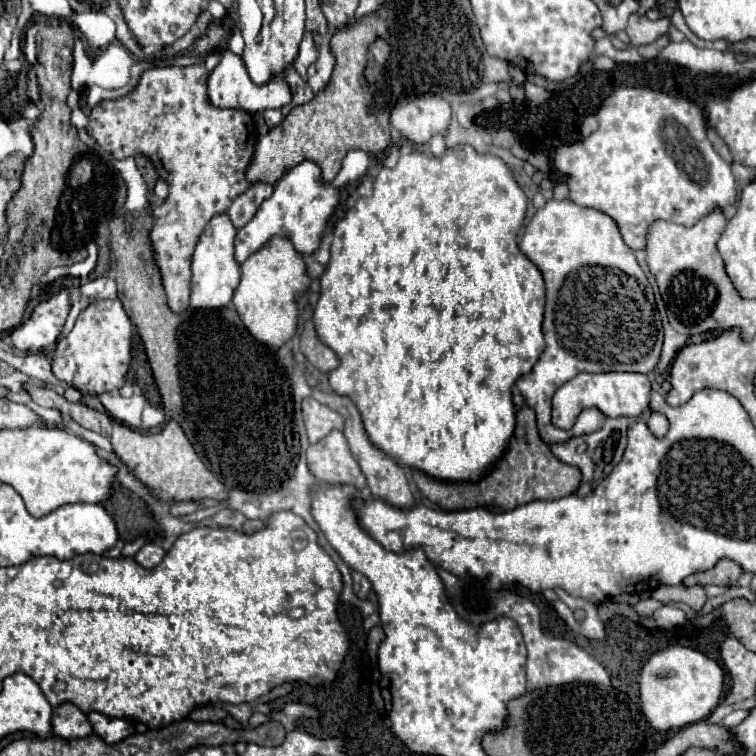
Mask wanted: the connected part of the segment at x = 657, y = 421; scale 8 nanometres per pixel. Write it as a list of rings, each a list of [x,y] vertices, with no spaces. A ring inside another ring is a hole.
[[[651,412],[649,420],[647,420],[647,426],[655,436],[663,436],[669,430],[669,422],[667,422],[665,414],[661,414],[661,412]]]

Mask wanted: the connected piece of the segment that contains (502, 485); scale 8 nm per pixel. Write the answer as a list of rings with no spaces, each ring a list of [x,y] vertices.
[[[521,408],[517,414],[517,426],[511,438],[509,452],[497,462],[497,466],[479,482],[461,482],[445,484],[433,478],[427,478],[423,472],[413,472],[417,488],[425,498],[443,506],[443,510],[469,510],[469,508],[491,508],[491,510],[509,510],[533,500],[555,500],[569,494],[575,494],[581,484],[581,470],[557,460],[547,442],[541,440],[535,424],[535,412],[531,408]]]

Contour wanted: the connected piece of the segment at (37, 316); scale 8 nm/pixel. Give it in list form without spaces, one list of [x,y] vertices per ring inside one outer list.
[[[61,290],[61,292],[53,294],[49,300],[41,302],[33,310],[31,318],[27,322],[19,324],[11,332],[13,346],[21,352],[39,354],[41,350],[55,344],[57,336],[63,330],[69,308],[71,308],[71,304],[69,304],[69,292],[67,290]]]

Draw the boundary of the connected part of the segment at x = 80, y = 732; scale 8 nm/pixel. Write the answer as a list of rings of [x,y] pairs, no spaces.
[[[61,704],[53,710],[53,734],[65,740],[85,738],[93,732],[87,714],[83,714],[73,704]]]

